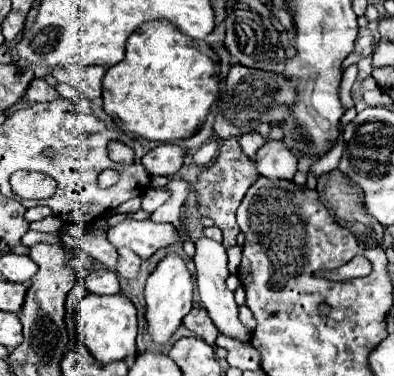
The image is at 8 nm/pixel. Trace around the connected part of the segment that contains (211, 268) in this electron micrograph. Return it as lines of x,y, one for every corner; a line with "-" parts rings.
205,236
195,240
195,258
193,260
195,260
195,266
197,266
197,286
199,286
201,302
207,308
211,320
217,324
219,332
223,332
227,336
235,336
237,340
249,340
251,334
243,328
243,324
237,318
237,304
233,300
233,292
229,292
227,286
225,286
225,280
229,278
225,274
231,274
231,272
227,268
227,252
225,252
223,244
219,244
215,240
209,240

